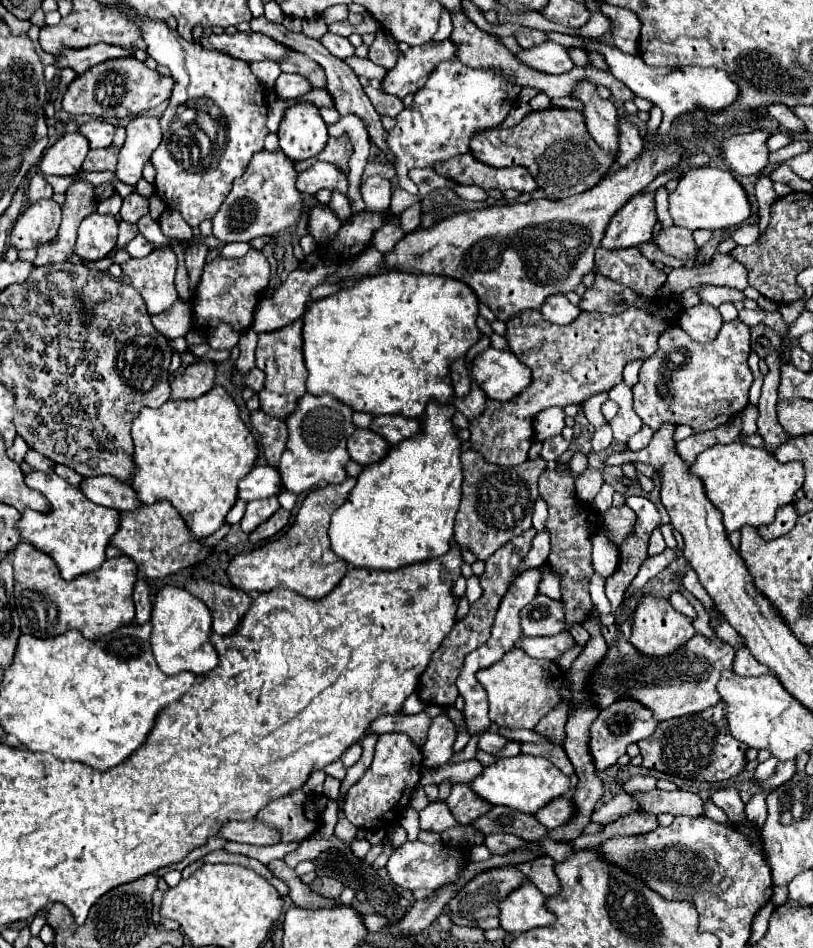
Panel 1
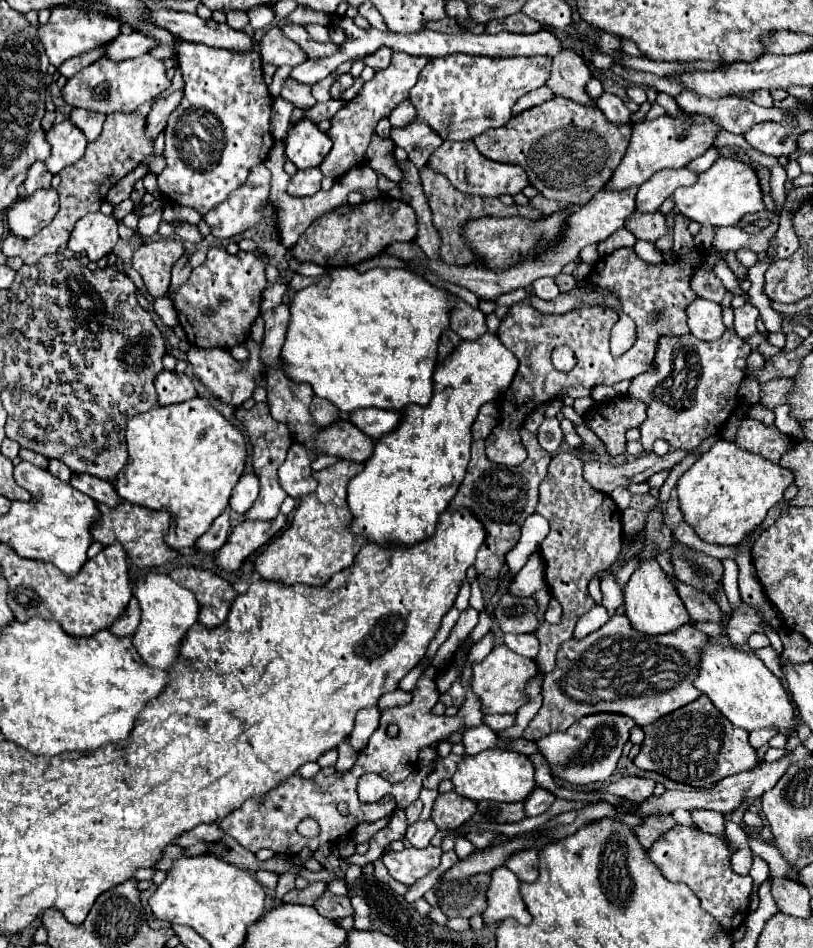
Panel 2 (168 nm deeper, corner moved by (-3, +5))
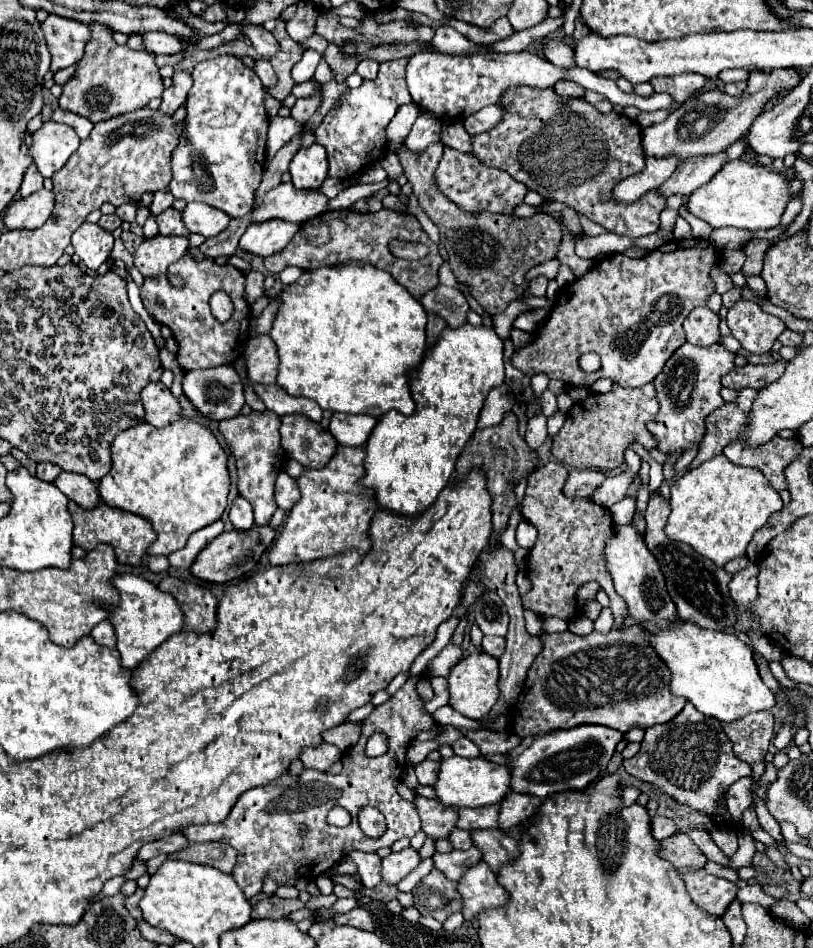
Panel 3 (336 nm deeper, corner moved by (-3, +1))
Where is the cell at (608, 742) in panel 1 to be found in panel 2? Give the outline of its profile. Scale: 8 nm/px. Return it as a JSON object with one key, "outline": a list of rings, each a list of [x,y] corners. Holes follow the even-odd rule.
{"outline":[[[600,712],[596,716],[584,716],[584,720],[578,720],[566,732],[554,732],[544,740],[538,740],[536,744],[550,762],[552,774],[556,778],[584,786],[592,782],[604,782],[616,770],[618,758],[630,738],[632,728],[636,728],[636,722],[632,718]]]}

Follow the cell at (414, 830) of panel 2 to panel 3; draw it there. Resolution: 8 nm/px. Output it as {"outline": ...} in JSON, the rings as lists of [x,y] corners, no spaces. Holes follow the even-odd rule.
{"outline":[[[406,848],[406,850],[396,852],[396,854],[388,854],[388,856],[382,860],[382,870],[380,870],[382,882],[388,884],[388,886],[394,886],[394,884],[398,884],[408,872],[412,872],[418,864],[420,864],[418,852],[412,850],[412,848]]]}

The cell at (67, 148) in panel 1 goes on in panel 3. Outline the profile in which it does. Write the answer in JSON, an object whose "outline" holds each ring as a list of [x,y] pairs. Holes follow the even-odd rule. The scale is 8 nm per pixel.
{"outline":[[[46,120],[42,128],[32,134],[32,140],[30,156],[44,178],[52,178],[80,146],[80,138],[70,126],[54,120]]]}

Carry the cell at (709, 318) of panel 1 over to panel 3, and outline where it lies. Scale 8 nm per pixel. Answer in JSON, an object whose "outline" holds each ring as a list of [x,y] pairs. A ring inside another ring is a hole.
{"outline":[[[700,306],[694,308],[688,318],[684,320],[684,332],[686,340],[696,344],[696,346],[712,346],[720,340],[720,330],[718,330],[718,314],[714,314],[710,308]]]}

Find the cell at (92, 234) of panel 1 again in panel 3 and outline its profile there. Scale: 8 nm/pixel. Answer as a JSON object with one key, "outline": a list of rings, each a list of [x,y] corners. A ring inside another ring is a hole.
{"outline":[[[82,224],[72,234],[72,246],[74,246],[78,258],[92,272],[96,272],[100,268],[100,264],[110,258],[112,244],[114,244],[112,234],[102,230],[98,224]]]}

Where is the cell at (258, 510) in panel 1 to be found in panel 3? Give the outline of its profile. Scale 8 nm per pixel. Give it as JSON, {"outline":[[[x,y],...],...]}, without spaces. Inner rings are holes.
{"outline":[[[264,410],[264,412],[250,412],[248,416],[238,414],[236,418],[224,420],[218,424],[220,434],[224,436],[230,454],[236,460],[236,472],[238,472],[238,482],[236,488],[242,498],[246,498],[252,508],[254,508],[254,522],[258,526],[264,526],[270,522],[276,502],[274,502],[274,482],[276,476],[280,474],[280,468],[286,462],[286,452],[280,446],[280,416]]]}

